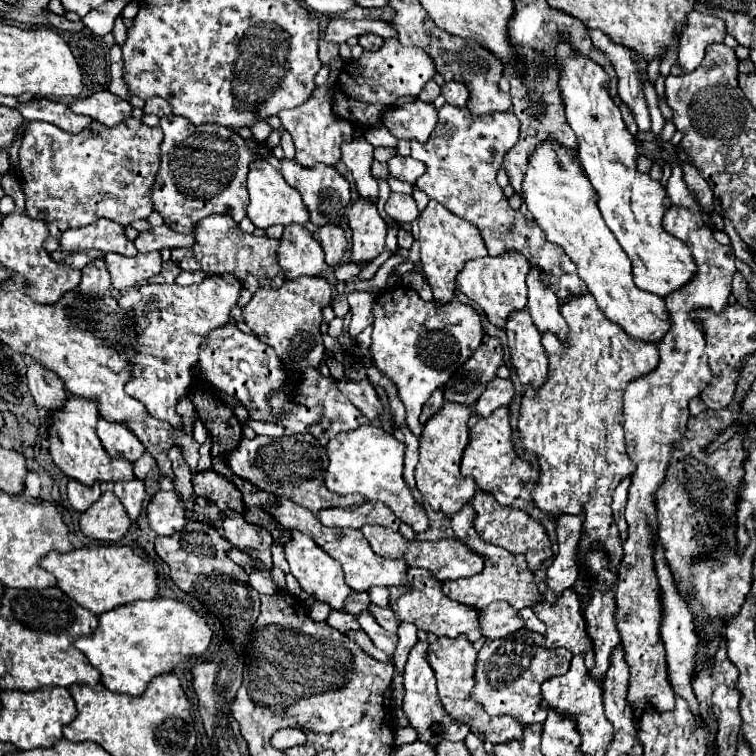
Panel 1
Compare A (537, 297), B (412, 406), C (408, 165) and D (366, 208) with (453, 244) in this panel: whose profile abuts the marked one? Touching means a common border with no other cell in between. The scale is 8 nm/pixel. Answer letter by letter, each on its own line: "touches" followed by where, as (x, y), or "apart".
A: apart
B: touches (443, 304)
C: apart
D: apart

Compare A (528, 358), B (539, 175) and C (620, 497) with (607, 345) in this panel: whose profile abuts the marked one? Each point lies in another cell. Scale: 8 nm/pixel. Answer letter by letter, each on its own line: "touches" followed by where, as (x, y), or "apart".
A: touches (547, 366)
B: touches (616, 323)
C: touches (612, 509)

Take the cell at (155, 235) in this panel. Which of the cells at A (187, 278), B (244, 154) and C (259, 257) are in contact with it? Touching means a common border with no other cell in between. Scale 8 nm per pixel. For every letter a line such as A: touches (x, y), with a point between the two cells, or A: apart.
A: apart
B: touches (176, 231)
C: touches (189, 246)

